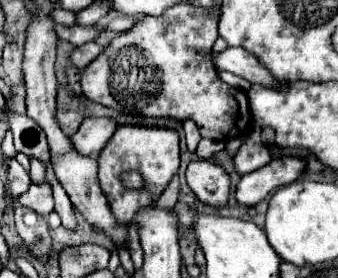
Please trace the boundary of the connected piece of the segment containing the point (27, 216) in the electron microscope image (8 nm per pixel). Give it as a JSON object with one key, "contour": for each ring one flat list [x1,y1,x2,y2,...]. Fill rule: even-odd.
{"contour":[[16,207,16,231,30,247,32,255,46,257,50,253,50,233,44,217,28,207]]}

